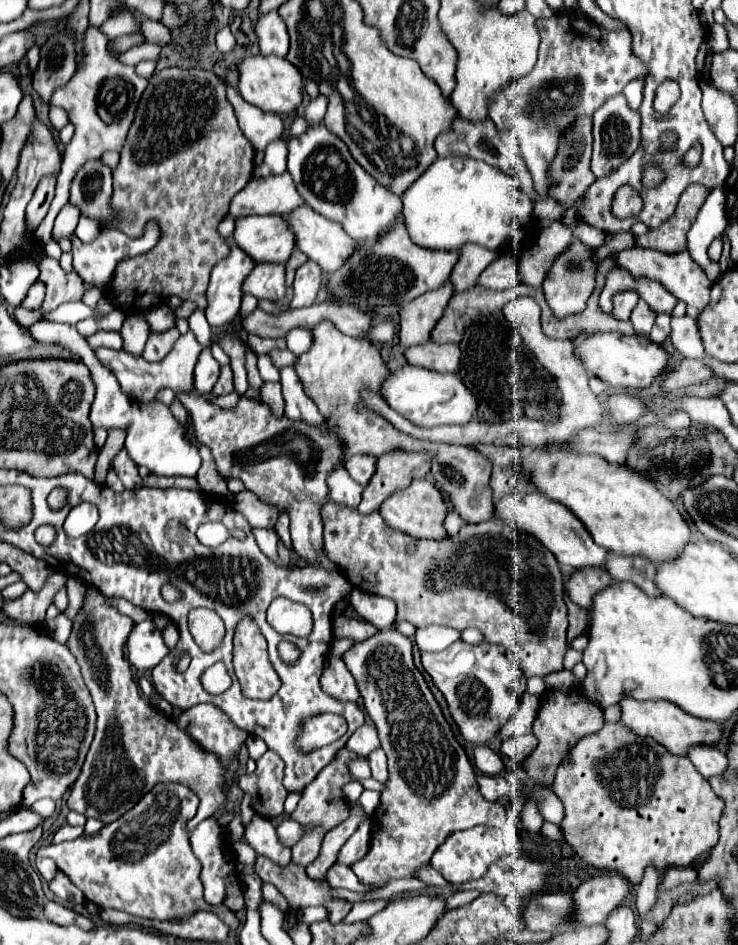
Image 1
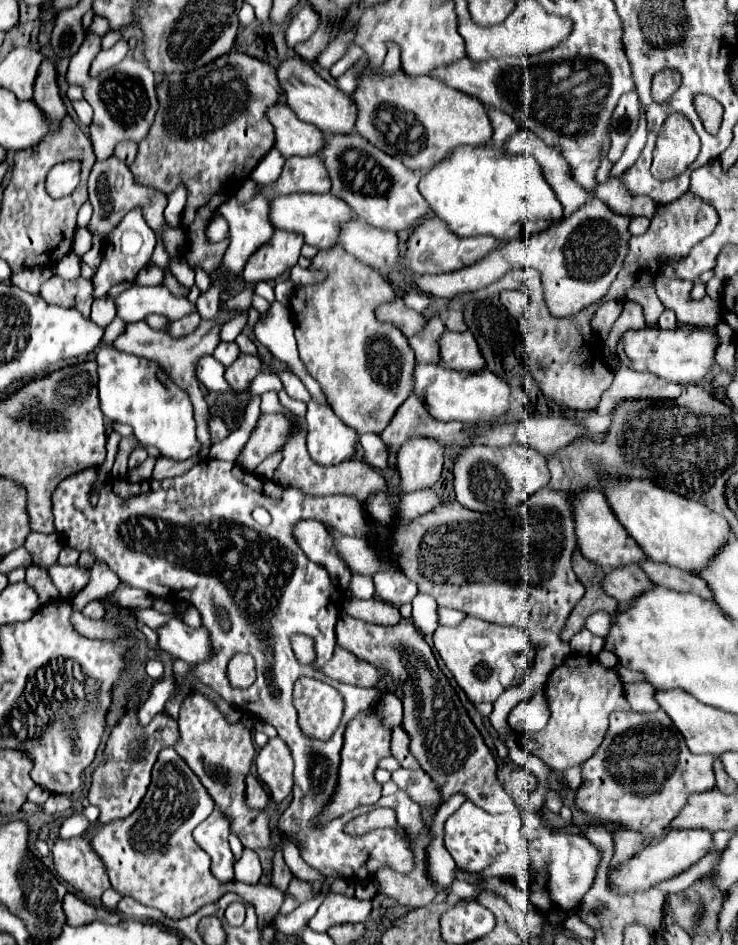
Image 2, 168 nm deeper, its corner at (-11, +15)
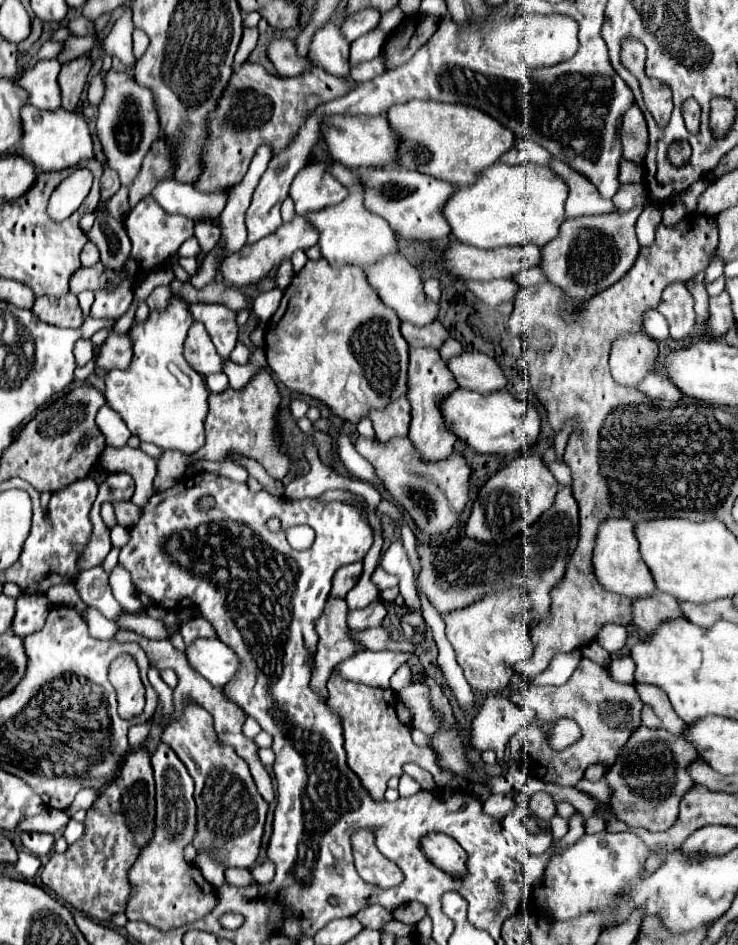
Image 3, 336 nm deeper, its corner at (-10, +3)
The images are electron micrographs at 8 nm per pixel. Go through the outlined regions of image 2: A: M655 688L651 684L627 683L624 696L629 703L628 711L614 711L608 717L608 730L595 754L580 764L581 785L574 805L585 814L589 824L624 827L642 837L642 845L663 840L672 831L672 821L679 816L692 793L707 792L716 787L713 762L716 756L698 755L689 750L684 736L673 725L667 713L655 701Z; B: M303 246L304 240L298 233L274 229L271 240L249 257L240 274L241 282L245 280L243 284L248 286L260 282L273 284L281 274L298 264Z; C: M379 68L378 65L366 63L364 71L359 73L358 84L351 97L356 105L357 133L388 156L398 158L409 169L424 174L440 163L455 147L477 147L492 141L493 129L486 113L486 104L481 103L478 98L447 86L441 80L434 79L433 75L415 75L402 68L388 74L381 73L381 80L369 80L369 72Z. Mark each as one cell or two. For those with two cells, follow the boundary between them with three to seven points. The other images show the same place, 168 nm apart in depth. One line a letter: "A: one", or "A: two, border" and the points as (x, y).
A: two, border (630, 709), (641, 712), (659, 709)
B: one
C: one

